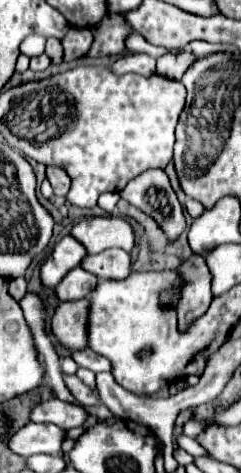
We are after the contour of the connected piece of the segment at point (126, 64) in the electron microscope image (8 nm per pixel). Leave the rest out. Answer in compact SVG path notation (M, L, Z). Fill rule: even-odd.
M129 54L125 58L119 58L113 68L115 74L127 74L127 72L137 72L141 76L151 76L155 74L155 60L149 54Z

